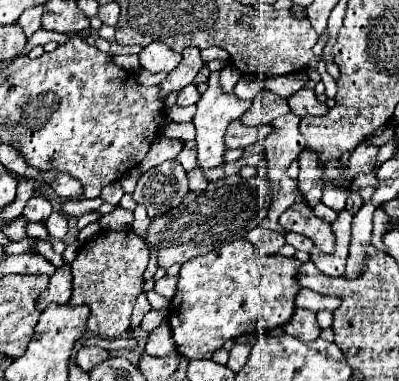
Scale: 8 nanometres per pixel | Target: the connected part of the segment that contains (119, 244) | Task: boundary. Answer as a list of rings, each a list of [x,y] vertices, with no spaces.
[[[101,230],[93,240],[85,242],[71,262],[73,272],[73,294],[71,306],[89,306],[91,314],[87,318],[87,330],[99,334],[101,338],[119,338],[129,330],[129,318],[135,298],[143,292],[143,272],[149,264],[147,244],[133,232],[113,232]]]

